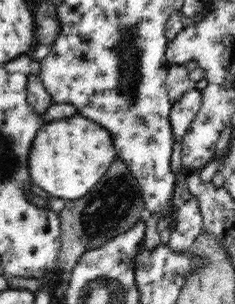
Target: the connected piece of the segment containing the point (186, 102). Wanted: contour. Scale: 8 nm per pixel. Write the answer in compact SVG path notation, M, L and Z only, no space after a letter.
M192 88L172 103L169 110L169 123L174 143L181 143L188 132L188 128L190 128L191 122L200 108L201 93Z

